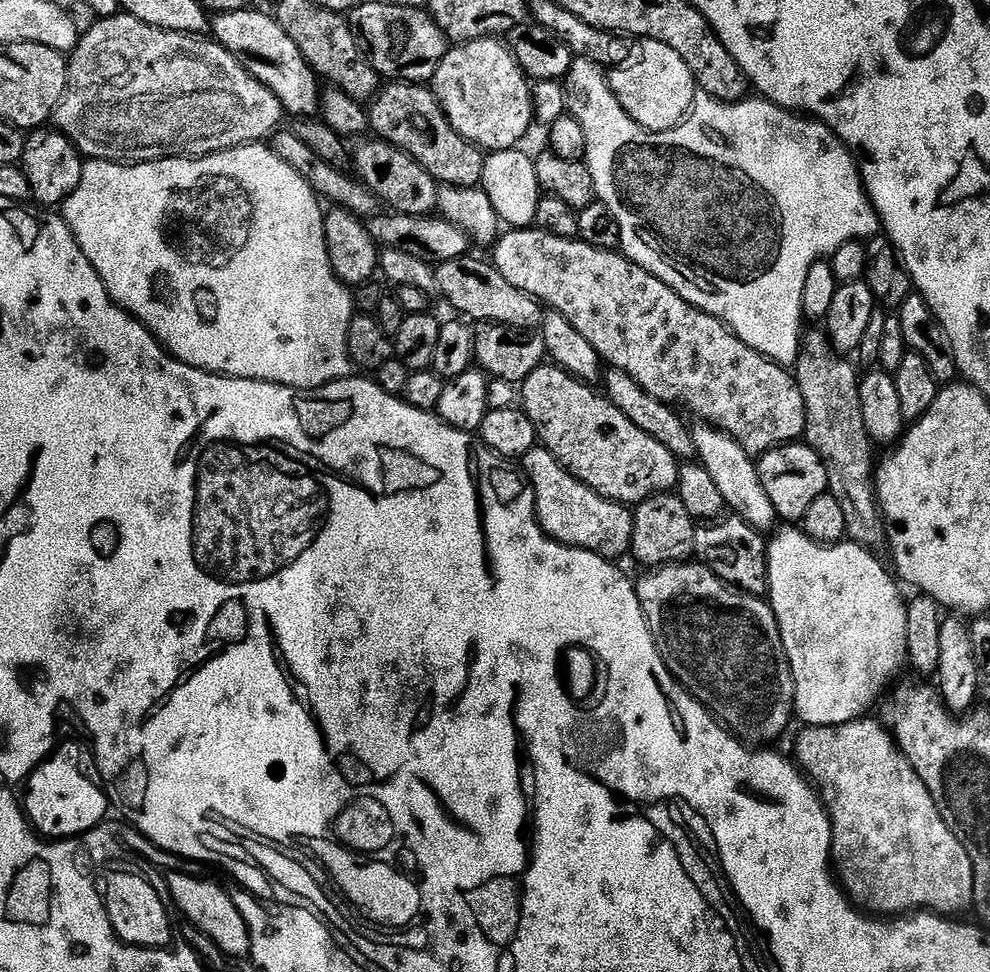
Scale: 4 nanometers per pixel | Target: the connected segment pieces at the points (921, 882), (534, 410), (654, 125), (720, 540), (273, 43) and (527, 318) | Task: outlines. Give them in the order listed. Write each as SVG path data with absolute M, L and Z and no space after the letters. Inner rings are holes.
M872 718L851 720L845 724L808 726L803 729L805 732L796 740L796 752L801 760L799 760L801 767L806 769L809 773L812 771L813 774L816 775L834 795L836 795L836 801L830 804L830 815L832 817L831 859L834 861L835 871L838 873L843 887L847 889L851 897L858 902L861 900L861 902L865 904L865 906L863 905L865 909L873 908L873 910L868 909L873 913L908 914L913 910L931 910L937 914L956 914L952 912L960 912L964 907L969 907L969 905L972 904L972 895L974 894L974 865L972 865L972 852L970 851L969 845L958 835L957 829L953 827L949 817L942 811L937 797L929 790L928 783L926 783L924 777L917 772L916 765L913 764L911 759L902 751L897 737L893 735L879 719L877 719L878 721L868 719Z
M553 363L551 367L552 372L537 370L524 378L518 396L524 413L528 415L530 422L534 422L539 443L549 448L565 468L569 468L594 491L629 506L649 500L657 492L672 492L679 485L680 464L675 455L665 455L665 460L655 464L655 452L665 451L663 442L650 435L640 424L633 422L603 391L595 392L591 383L572 375L560 364Z
M648 37L635 41L626 60L611 69L610 83L620 105L651 132L668 132L683 123L698 98L696 76L682 54L668 43Z
M725 515L713 519L696 533L697 553L701 552L703 563L707 564L716 575L721 576L730 584L735 584L745 590L756 590L768 578L768 545L769 541L759 532L753 521L745 520L743 515Z
M250 7L233 12L219 13L212 24L214 39L223 48L230 49L233 54L247 63L249 70L280 99L285 113L292 115L293 112L294 115L300 116L299 118L315 117L322 108L322 84L316 75L316 71L310 67L308 59L302 54L302 50L298 50L294 38L290 38L290 34L286 34L286 30L280 25L275 15L268 13L267 16L264 12L256 11L255 7Z
M469 254L446 262L449 302L456 308L472 312L471 319L476 322L500 322L518 327L537 325L544 316L540 302L527 292L518 290L491 261L484 260Z

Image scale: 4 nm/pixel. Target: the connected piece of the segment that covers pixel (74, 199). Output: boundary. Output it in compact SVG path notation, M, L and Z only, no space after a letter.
M257 142L254 144L243 144L225 152L215 152L209 156L173 156L171 160L151 160L145 164L125 164L115 160L88 160L84 165L82 182L78 182L74 194L67 196L63 202L62 215L65 222L70 226L72 233L76 235L76 240L80 243L80 248L86 254L86 258L94 265L96 273L102 278L104 285L108 287L108 293L111 294L112 299L124 311L132 313L136 319L142 321L177 360L186 362L195 368L201 368L207 372L218 372L222 376L237 376L243 380L265 380L271 384L284 384L287 388L302 388L307 390L309 388L320 388L324 384L332 384L335 380L343 380L351 377L353 375L352 368L354 369L352 355L348 352L348 331L350 330L350 322L354 315L354 296L350 291L349 285L340 280L332 268L326 234L324 233L324 217L326 212L325 209L320 209L320 204L322 205L321 197L317 196L316 191L312 189L312 185L308 183L308 179L295 166L281 158L276 152L275 147L269 146L264 142Z

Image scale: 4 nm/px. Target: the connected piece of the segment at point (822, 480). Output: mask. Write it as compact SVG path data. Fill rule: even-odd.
M808 442L778 444L759 457L758 467L760 481L766 486L766 492L770 494L777 513L781 517L785 516L788 522L803 521L806 510L810 510L815 499L830 488L826 462Z

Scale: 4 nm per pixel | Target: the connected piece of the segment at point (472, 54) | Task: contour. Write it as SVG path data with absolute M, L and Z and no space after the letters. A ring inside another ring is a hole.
M485 38L449 47L430 87L454 130L489 153L517 147L534 125L536 107L530 78L503 39Z

